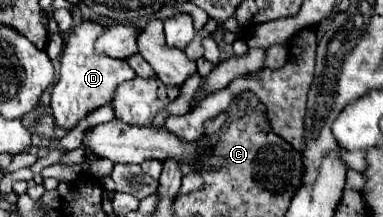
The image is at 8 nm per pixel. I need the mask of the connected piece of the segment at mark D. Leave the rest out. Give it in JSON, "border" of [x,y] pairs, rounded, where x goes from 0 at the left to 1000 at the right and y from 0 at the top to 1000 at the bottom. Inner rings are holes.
{"border":[[[214,97],[209,115],[198,115],[188,134],[188,152],[172,189],[172,217],[162,235],[157,364],[136,401],[136,512],[141,512],[146,567],[162,604],[193,594],[230,512],[282,484],[303,392],[355,355],[355,336],[324,272],[292,272],[282,253],[256,253],[245,235],[245,198],[272,143],[277,143],[277,124],[251,97]]]}

